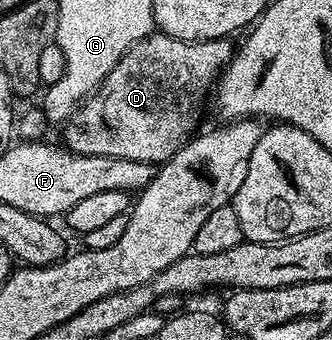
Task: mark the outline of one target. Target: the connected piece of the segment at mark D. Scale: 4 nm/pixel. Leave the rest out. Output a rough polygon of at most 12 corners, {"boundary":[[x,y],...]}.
{"boundary":[[231,38],[138,41],[63,124],[76,155],[159,165]]}

